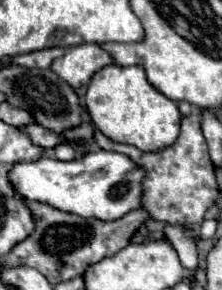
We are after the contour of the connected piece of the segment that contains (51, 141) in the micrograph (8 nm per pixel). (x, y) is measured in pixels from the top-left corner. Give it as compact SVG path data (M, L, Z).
M39 124L19 126L19 130L23 130L23 132L31 138L31 142L33 142L35 146L39 146L39 148L55 148L57 144L61 144L59 134L55 134L55 132L47 130L47 128L39 126Z

